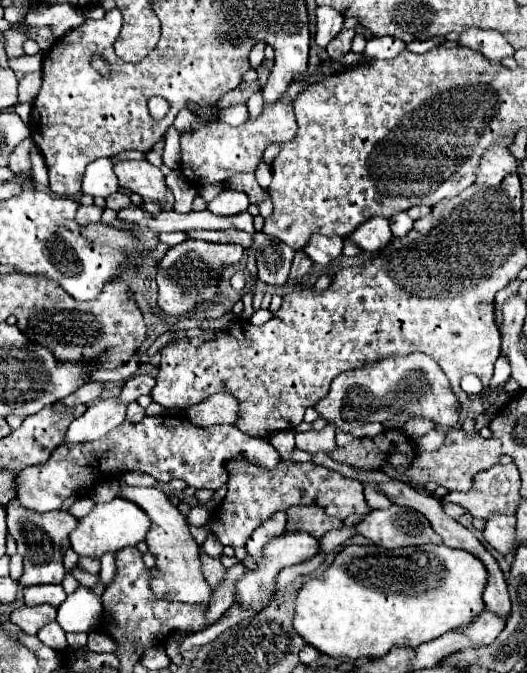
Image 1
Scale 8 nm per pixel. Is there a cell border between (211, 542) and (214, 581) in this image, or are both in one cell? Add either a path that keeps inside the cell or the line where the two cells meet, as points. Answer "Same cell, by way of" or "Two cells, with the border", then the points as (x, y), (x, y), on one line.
Two cells, with the border (201, 553), (207, 554), (208, 556), (210, 556), (210, 558), (220, 560)

